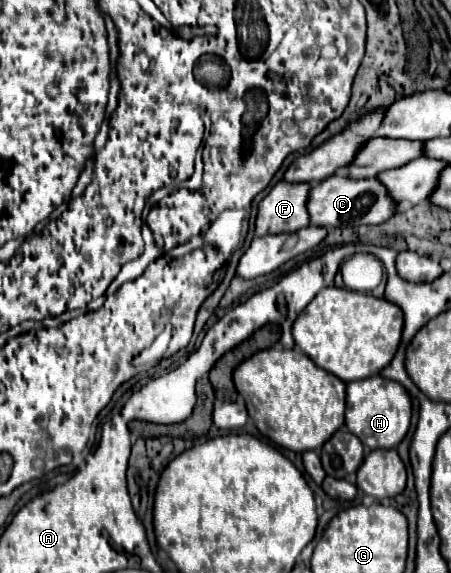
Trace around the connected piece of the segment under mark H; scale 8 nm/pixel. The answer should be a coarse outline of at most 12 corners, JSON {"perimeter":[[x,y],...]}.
{"perimeter":[[384,376],[348,382],[346,426],[364,446],[396,448],[412,398]]}

